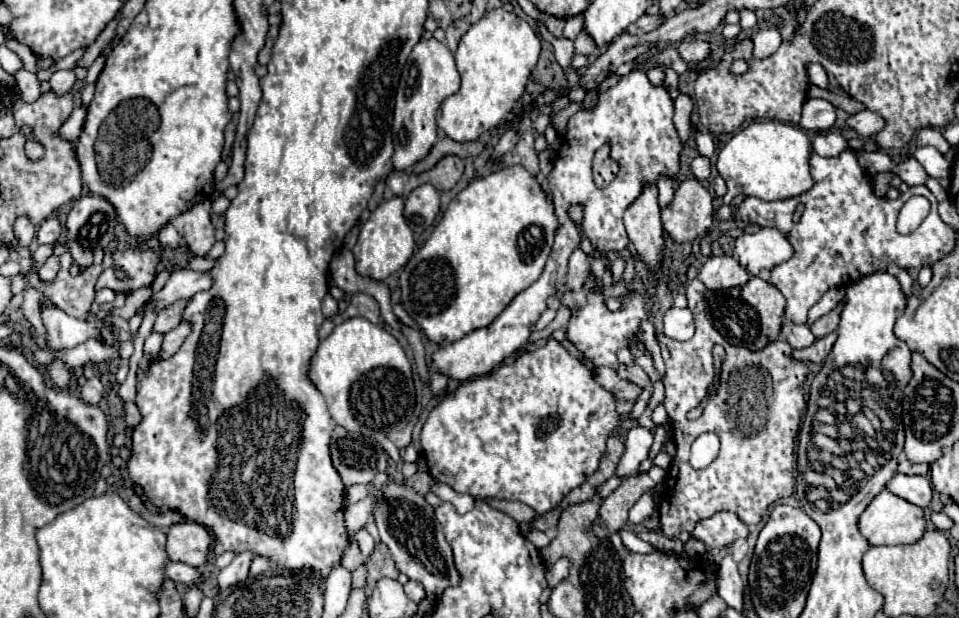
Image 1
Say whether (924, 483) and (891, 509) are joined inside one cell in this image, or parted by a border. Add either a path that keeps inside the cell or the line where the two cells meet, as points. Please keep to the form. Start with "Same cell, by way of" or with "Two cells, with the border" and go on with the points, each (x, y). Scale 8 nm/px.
Two cells, with the border (886, 491), (924, 509)

